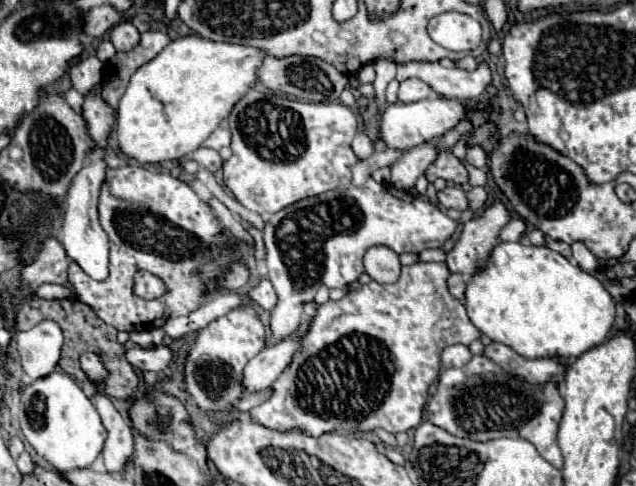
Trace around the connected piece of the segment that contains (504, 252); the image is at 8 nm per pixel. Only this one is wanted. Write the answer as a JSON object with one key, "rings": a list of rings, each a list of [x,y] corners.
{"rings":[[[521,242],[495,244],[487,264],[467,282],[465,308],[473,326],[485,336],[493,342],[511,346],[517,354],[531,360],[547,356],[577,358],[589,348],[599,346],[607,338],[615,320],[615,300],[595,276],[583,272],[579,266],[573,266],[567,258],[547,246],[531,246]]]}

